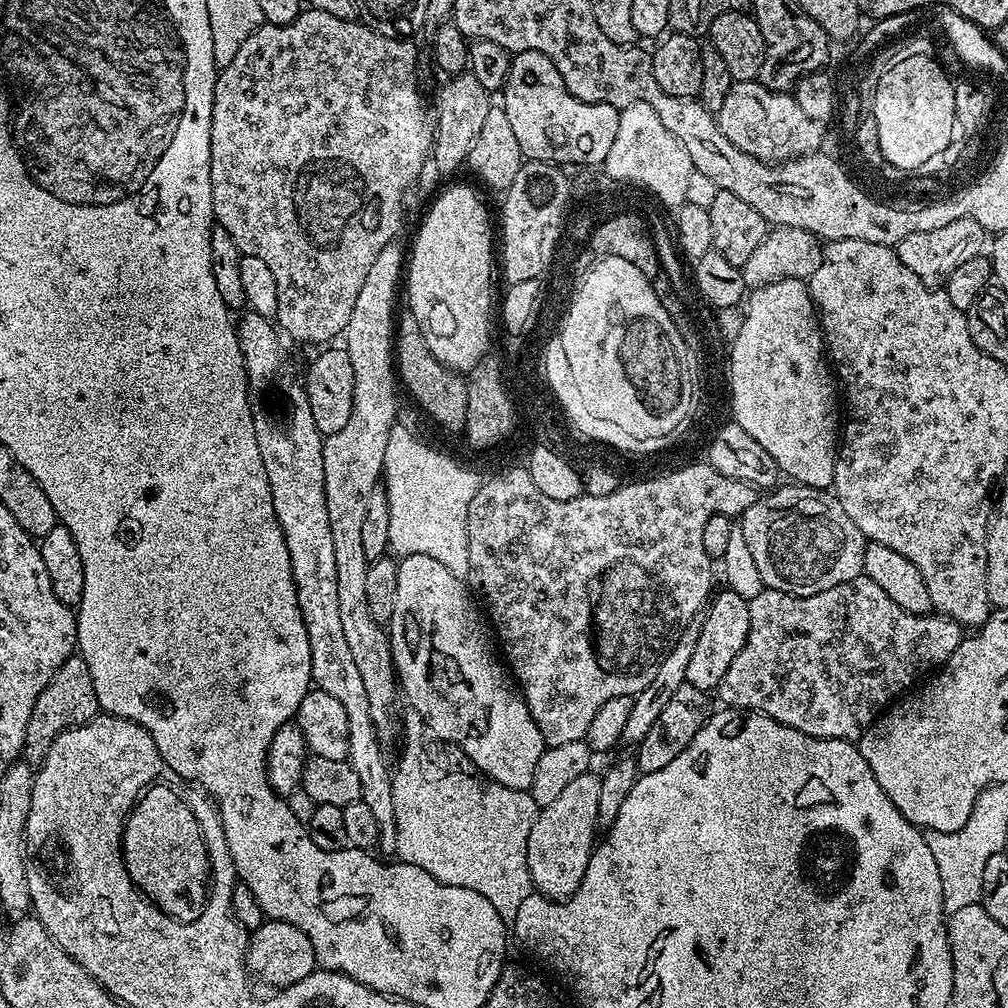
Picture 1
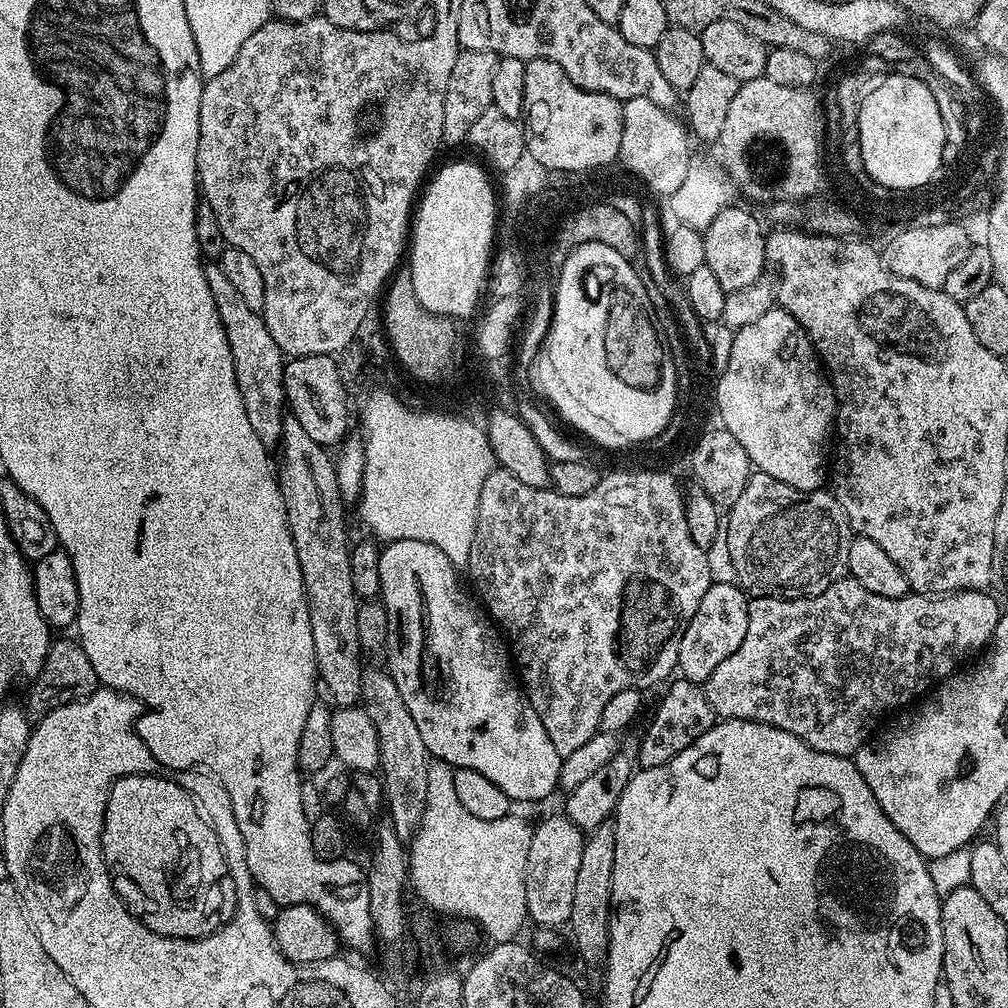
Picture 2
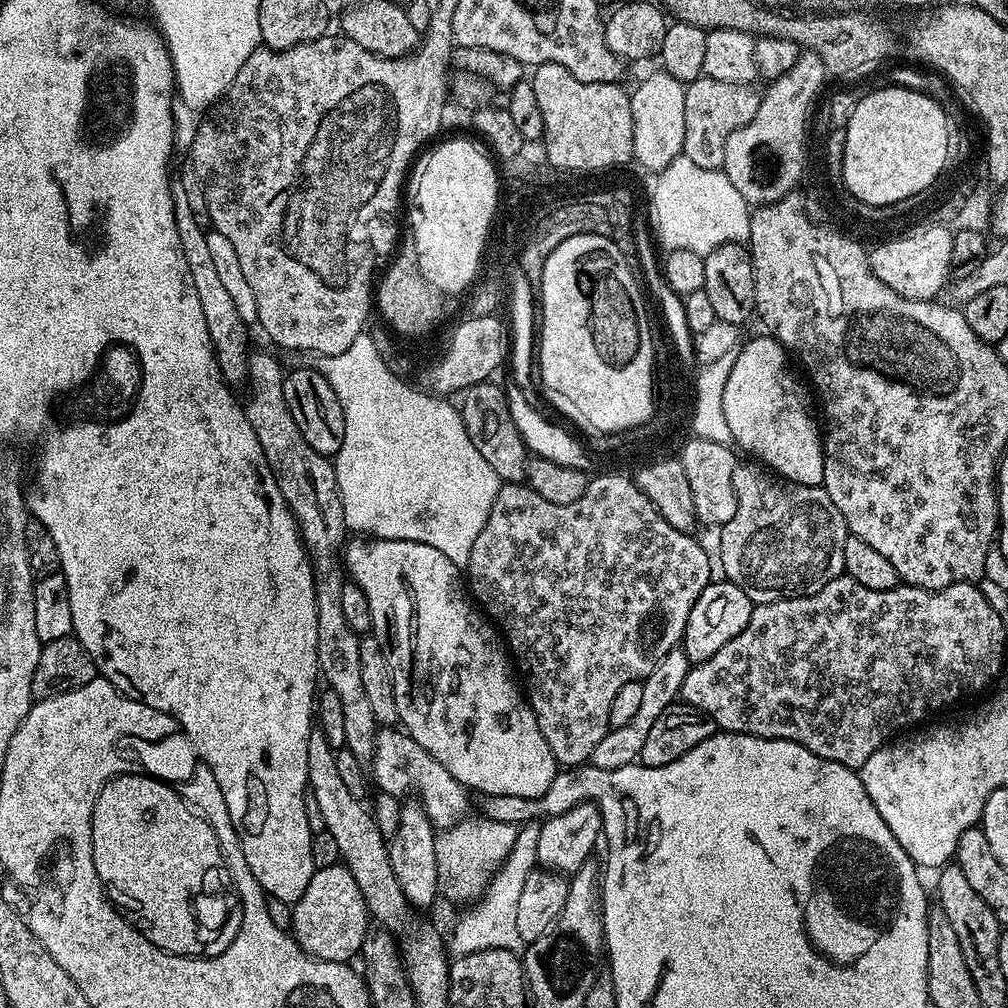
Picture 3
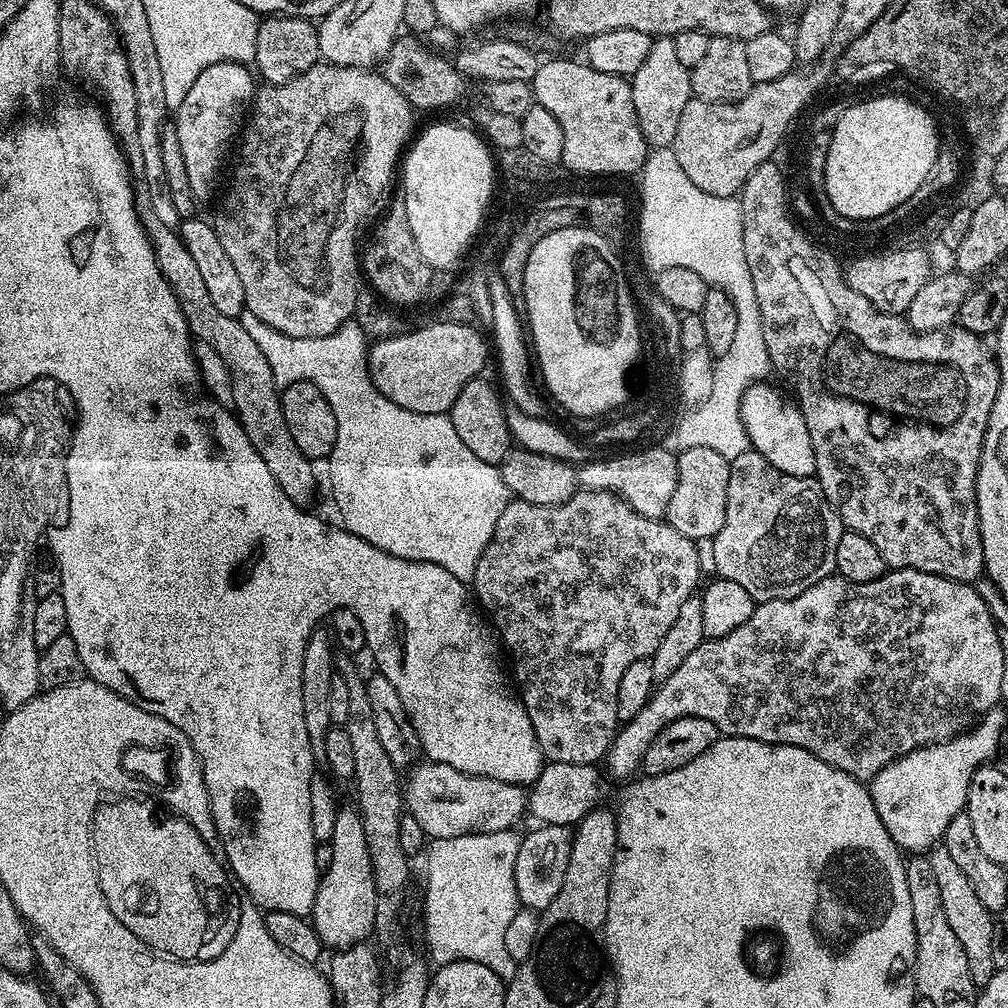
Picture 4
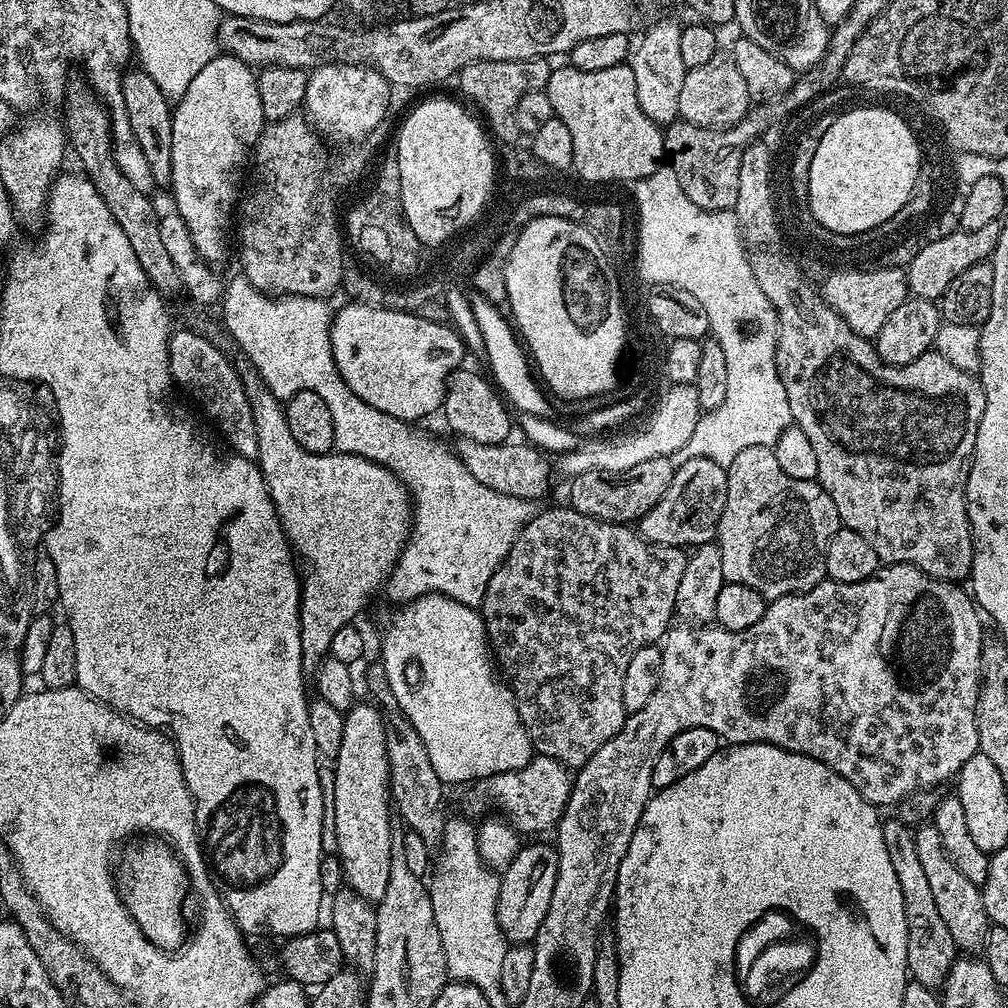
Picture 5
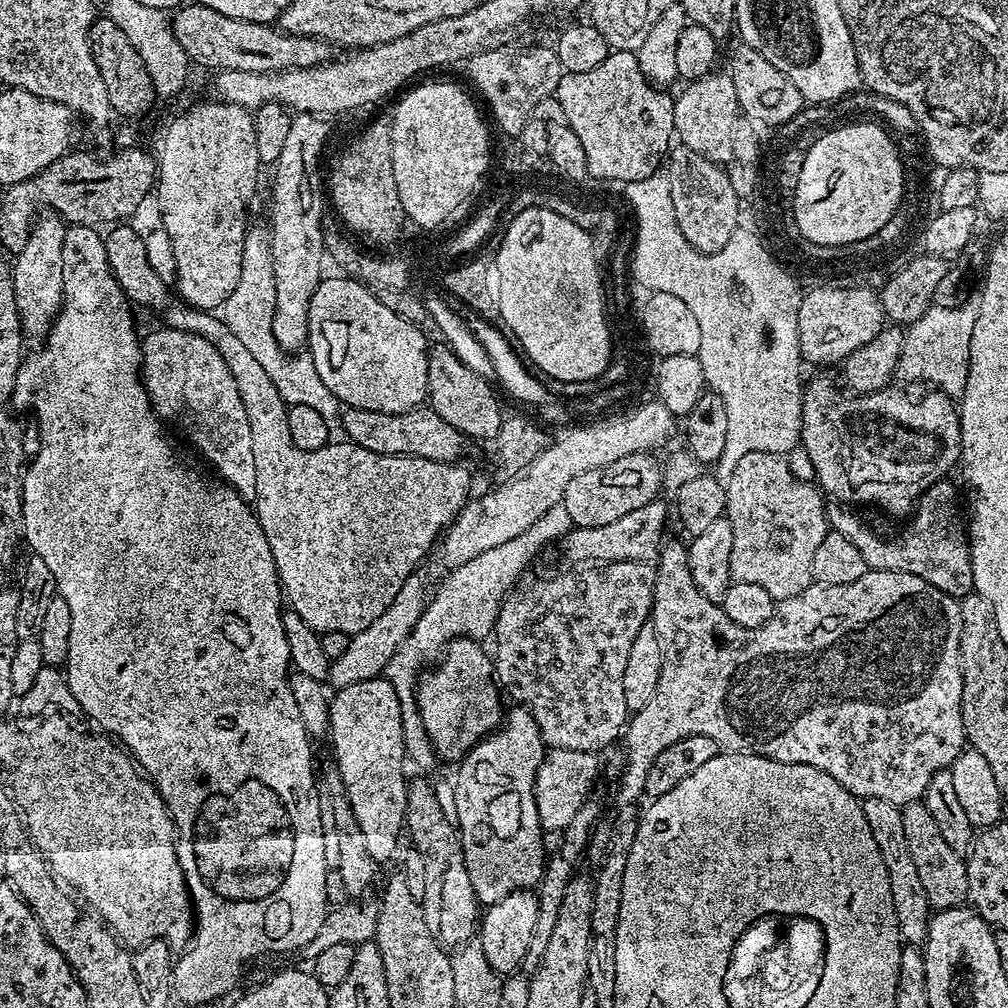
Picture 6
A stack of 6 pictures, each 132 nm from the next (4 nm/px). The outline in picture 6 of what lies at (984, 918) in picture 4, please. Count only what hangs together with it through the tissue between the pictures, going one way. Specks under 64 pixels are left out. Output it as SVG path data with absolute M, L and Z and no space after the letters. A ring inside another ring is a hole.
M922 802L903 805L900 813L906 833L906 846L910 846L910 858L914 858L918 878L922 878L929 906L934 910L959 909L963 905L960 903L968 900L968 865L965 857L943 840L938 822L934 822L930 810L926 810Z

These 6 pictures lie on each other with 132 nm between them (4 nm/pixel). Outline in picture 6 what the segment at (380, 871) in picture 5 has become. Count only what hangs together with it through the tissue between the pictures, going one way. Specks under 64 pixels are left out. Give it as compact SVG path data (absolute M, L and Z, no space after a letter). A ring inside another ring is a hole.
M383 678L367 680L361 684L355 684L349 688L341 688L333 695L330 702L330 741L332 740L332 748L336 751L336 766L340 781L344 783L344 792L348 795L350 806L354 810L354 816L358 818L358 824L362 826L362 832L368 837L366 838L366 846L370 853L370 858L374 858L378 862L388 860L396 852L396 835L403 833L406 828L406 817L408 815L408 786L409 777L404 776L404 764L406 765L406 757L404 755L404 743L402 742L402 706L398 706L398 694L394 694L394 686L390 686L390 682Z

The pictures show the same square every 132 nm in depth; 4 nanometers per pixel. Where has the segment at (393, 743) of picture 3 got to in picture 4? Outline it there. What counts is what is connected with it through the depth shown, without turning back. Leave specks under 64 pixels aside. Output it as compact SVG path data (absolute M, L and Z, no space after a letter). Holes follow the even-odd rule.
M435 762L417 763L403 781L402 795L407 815L413 816L425 837L432 840L467 832L507 832L517 827L520 815L523 817L528 807L525 789L519 784L468 776L462 770L454 770L454 766Z

